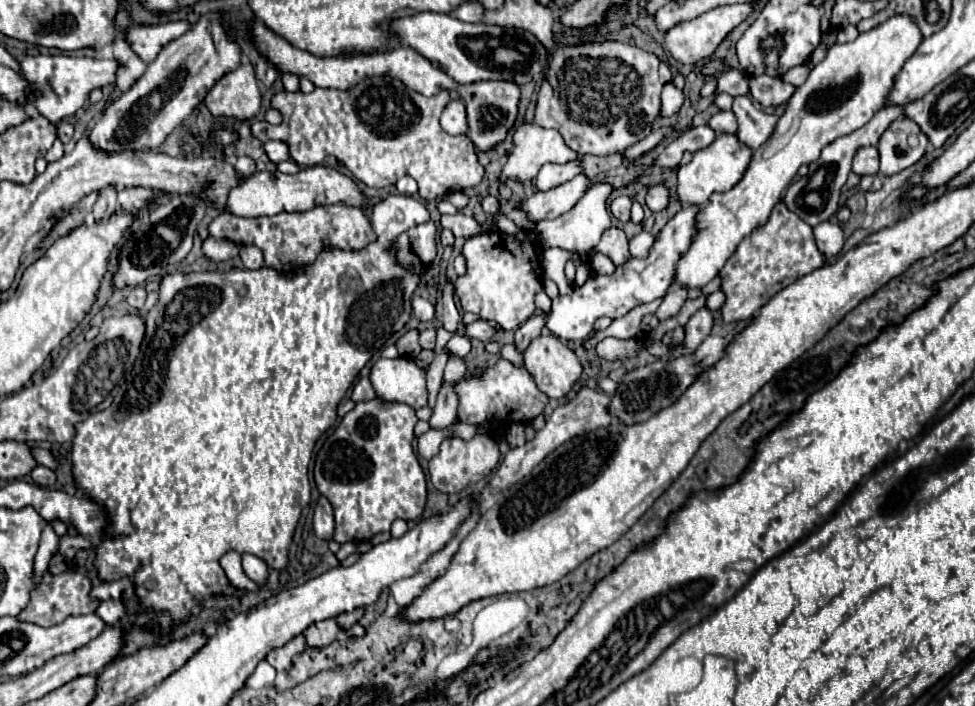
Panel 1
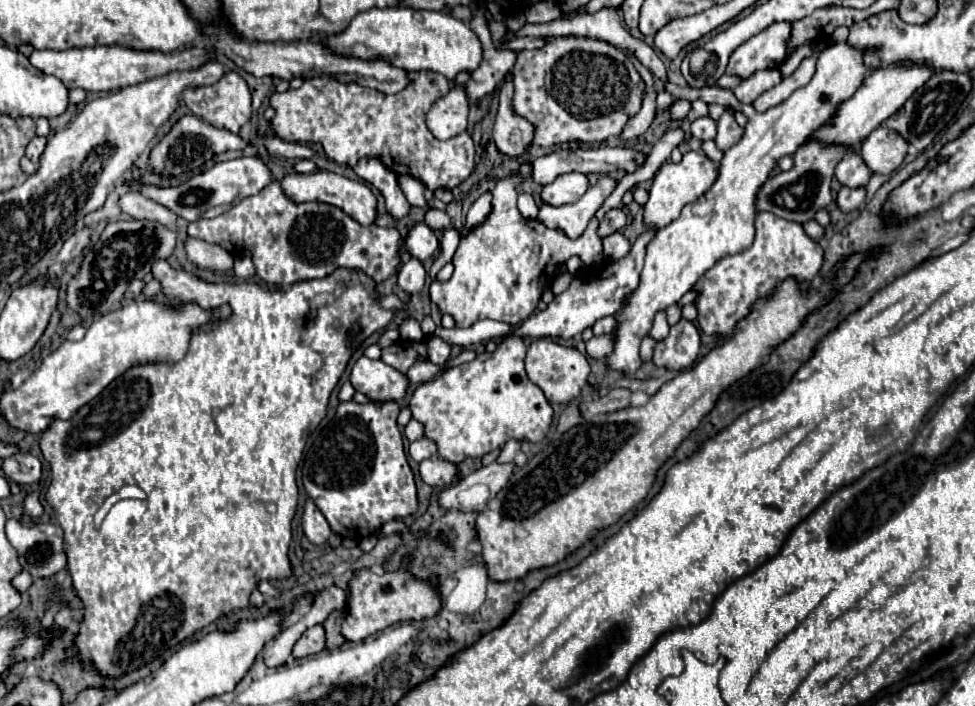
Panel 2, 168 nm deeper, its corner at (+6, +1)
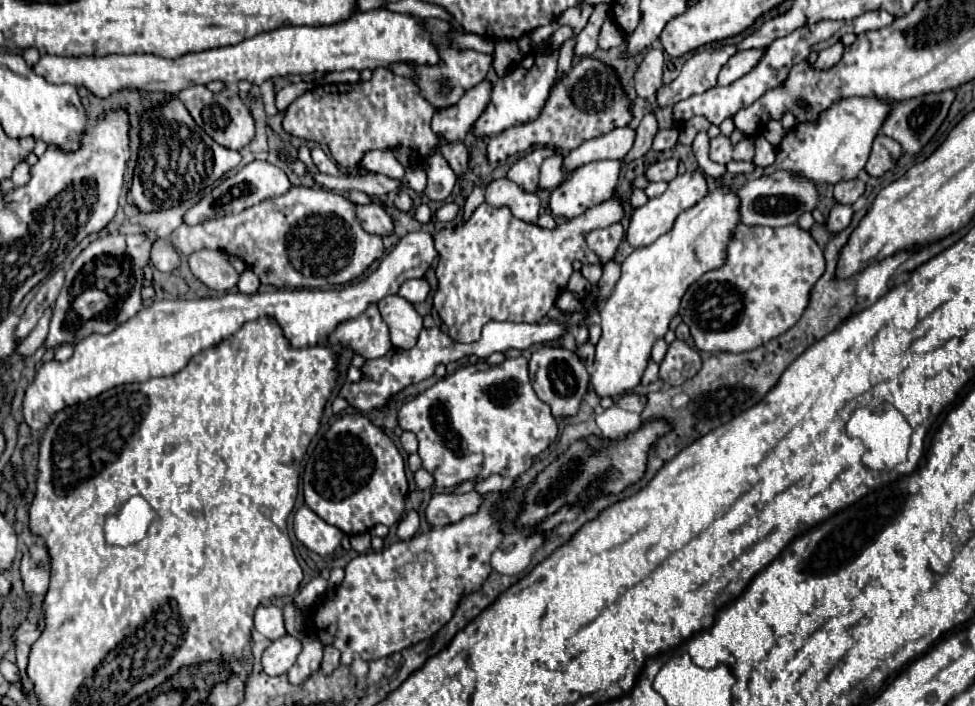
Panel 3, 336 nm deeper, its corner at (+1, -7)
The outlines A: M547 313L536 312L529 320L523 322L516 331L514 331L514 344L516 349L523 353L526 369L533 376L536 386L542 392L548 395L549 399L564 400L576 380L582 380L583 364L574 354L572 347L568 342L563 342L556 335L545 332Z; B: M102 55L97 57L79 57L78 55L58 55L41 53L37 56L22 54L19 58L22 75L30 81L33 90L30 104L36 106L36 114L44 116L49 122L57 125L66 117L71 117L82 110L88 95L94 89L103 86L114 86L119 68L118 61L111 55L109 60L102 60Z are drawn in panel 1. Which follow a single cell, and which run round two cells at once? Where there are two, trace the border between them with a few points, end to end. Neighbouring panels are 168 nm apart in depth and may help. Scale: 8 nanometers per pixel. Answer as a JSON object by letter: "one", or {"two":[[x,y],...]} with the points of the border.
{"A":{"two":[[544,333],[538,335],[523,353]]},"B":"one"}

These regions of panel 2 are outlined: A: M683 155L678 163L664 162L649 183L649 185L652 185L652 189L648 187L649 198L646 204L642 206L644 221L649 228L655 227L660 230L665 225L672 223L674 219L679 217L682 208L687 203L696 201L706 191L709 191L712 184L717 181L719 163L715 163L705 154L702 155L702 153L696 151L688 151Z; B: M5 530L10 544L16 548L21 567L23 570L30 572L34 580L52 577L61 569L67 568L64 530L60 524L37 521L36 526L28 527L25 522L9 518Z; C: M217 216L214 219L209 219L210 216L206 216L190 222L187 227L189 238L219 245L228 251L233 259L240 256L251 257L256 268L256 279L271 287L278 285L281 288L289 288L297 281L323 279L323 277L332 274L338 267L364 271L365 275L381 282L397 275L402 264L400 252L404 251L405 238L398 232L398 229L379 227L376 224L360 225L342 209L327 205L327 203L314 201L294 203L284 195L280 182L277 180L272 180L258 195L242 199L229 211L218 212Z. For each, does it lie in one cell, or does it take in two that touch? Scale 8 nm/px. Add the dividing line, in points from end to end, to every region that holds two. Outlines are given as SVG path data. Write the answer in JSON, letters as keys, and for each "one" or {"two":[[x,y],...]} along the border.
{"A":"one","B":"one","C":"one"}

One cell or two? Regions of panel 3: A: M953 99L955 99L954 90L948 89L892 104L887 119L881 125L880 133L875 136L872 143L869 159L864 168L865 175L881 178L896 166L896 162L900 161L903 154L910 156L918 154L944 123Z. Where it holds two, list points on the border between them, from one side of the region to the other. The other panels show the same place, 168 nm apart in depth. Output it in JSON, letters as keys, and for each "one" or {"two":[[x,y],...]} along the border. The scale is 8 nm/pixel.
{"A":{"two":[[880,132],[890,138],[894,138],[900,144],[903,153]]}}

